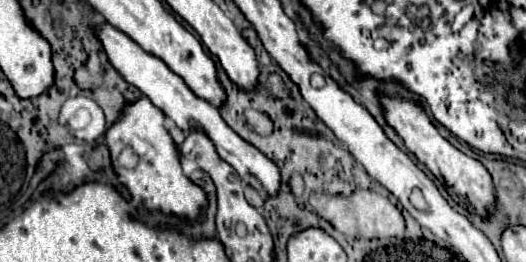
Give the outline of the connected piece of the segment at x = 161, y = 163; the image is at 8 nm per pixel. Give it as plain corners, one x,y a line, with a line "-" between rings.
138,97
132,101
124,101
120,107
120,115
114,125
106,131
106,143
112,153
112,163
124,149
132,149
138,155
138,165
134,169
116,167
120,181
128,187
132,199
146,209
160,209
164,213
174,213
178,217
188,217
194,221
202,207
206,205
206,195
200,187
188,181
182,175
182,167
178,161
178,149
164,127
164,113
150,103
148,97

